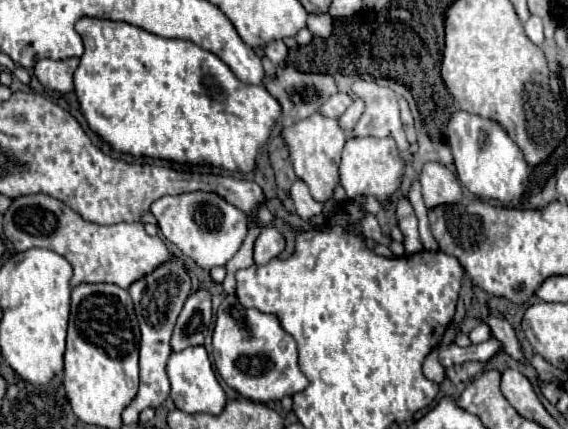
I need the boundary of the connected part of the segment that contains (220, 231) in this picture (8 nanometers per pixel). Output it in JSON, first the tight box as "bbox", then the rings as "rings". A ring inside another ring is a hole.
{"bbox":[150,193,246,269],"rings":[[[184,193],[184,195],[166,195],[152,203],[150,213],[156,217],[162,235],[174,243],[184,257],[192,259],[202,269],[224,267],[240,249],[246,237],[246,215],[228,205],[222,197],[214,193]]]}

